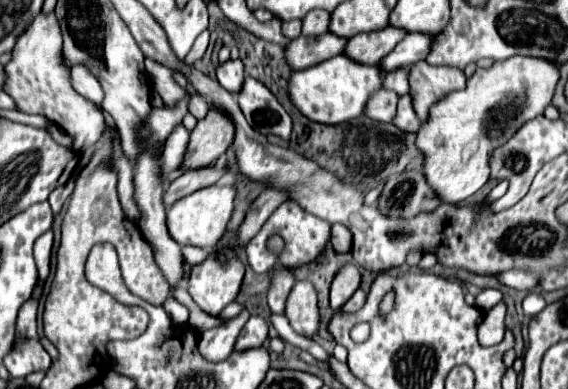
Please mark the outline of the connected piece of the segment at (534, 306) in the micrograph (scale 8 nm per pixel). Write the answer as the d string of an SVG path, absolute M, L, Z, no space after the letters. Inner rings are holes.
M528 294L522 302L522 308L524 308L526 316L534 316L534 314L542 312L544 306L546 306L546 300L540 294Z

